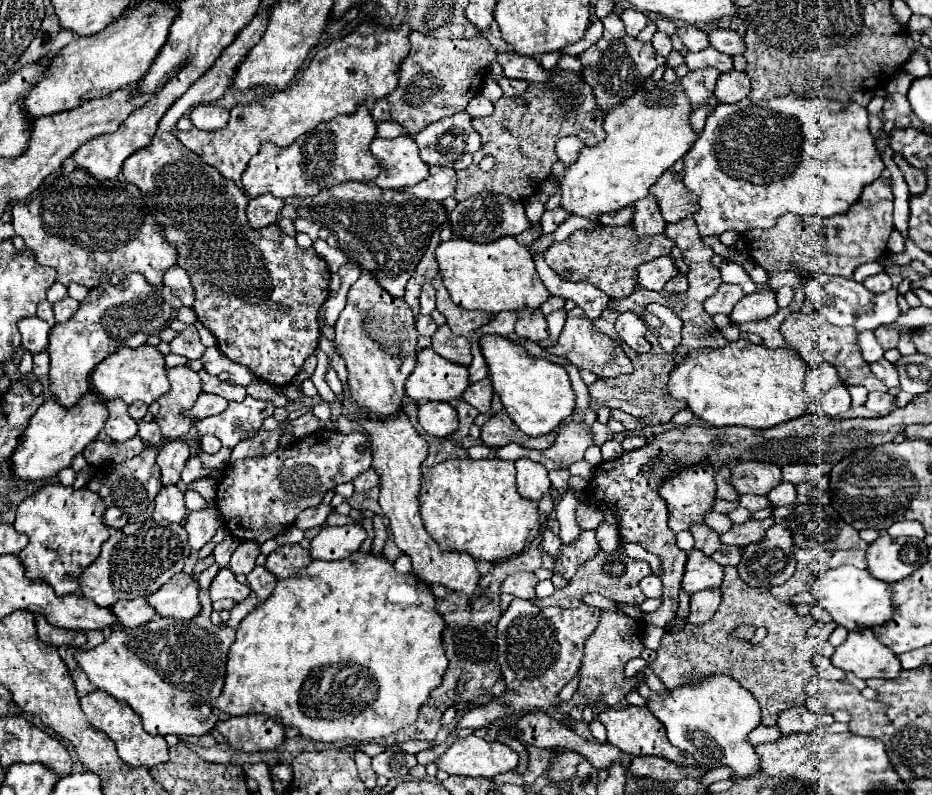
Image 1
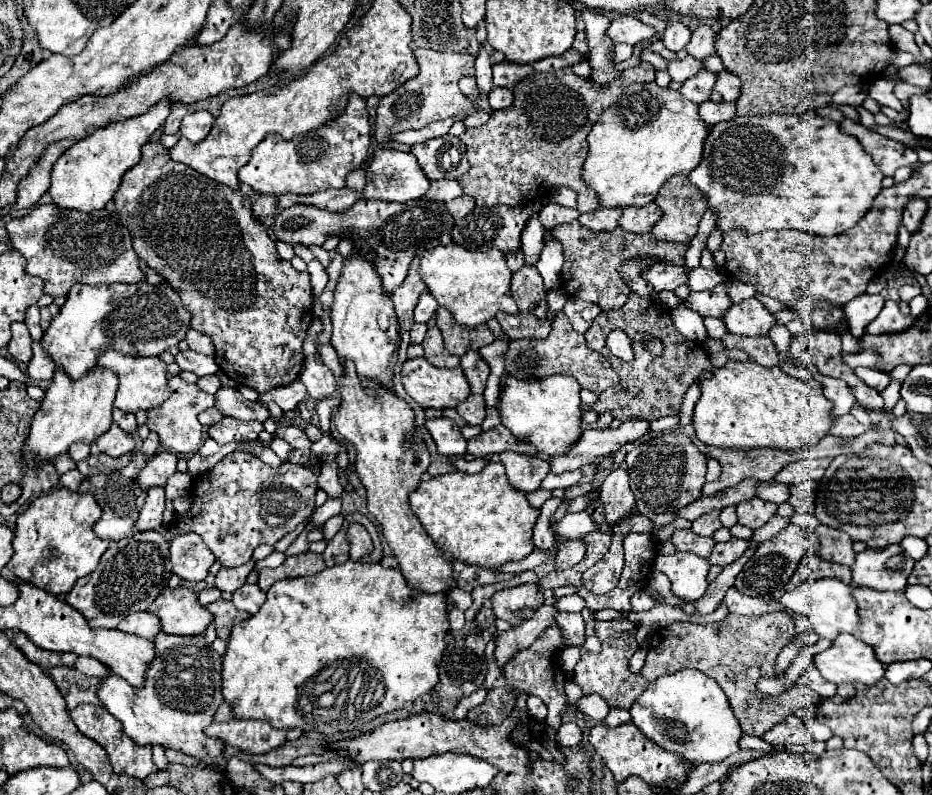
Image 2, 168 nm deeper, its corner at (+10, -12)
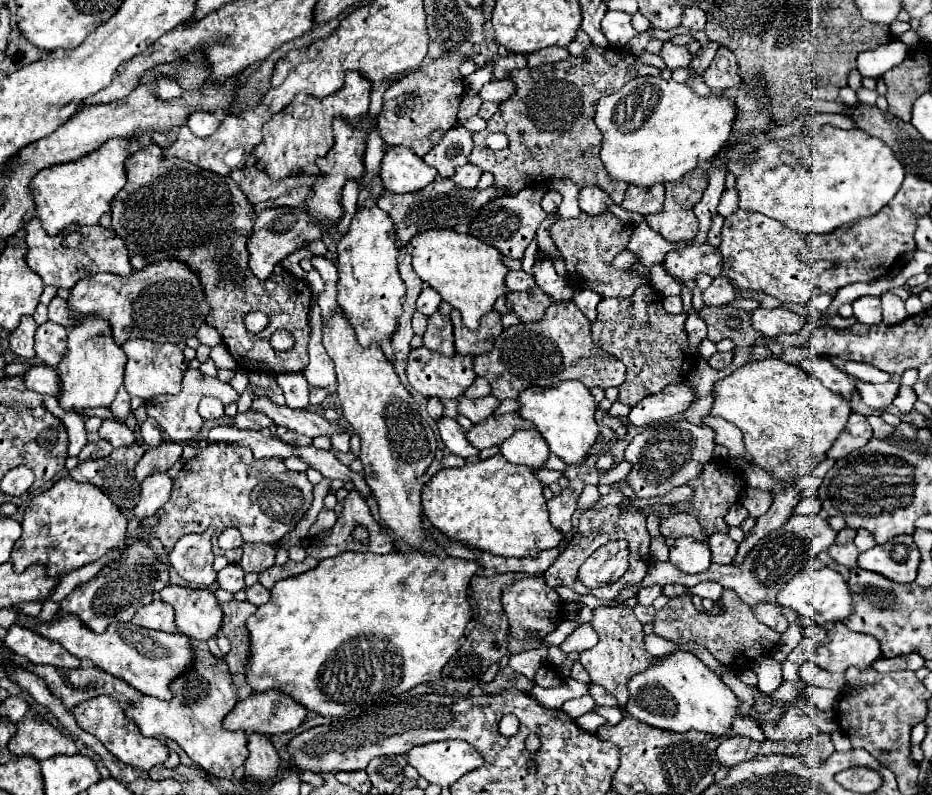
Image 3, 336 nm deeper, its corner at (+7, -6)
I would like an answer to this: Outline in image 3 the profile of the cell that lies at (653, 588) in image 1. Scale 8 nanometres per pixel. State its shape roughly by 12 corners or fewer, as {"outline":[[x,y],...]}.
{"outline":[[659,584],[641,588],[637,594],[639,604],[651,606],[661,594]]}

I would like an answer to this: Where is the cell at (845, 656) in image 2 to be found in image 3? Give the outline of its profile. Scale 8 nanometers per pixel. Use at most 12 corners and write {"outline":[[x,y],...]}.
{"outline":[[837,622],[811,660],[827,672],[865,670],[879,656],[873,636]]}

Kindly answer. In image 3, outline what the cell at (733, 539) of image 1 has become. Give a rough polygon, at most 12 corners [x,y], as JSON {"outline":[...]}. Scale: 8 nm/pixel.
{"outline":[[709,536],[711,560],[731,564],[739,548],[729,536]]}

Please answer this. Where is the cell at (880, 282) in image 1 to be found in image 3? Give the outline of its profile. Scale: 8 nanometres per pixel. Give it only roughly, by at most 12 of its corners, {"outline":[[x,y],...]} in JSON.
{"outline":[[861,296],[853,316],[867,324],[881,322],[881,298]]}

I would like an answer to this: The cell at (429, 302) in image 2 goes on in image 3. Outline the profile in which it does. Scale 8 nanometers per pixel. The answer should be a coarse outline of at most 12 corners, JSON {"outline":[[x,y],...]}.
{"outline":[[433,288],[421,290],[417,312],[431,316],[441,296]]}

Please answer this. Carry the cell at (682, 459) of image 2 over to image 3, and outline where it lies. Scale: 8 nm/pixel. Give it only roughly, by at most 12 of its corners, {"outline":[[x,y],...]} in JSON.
{"outline":[[687,420],[625,450],[637,498],[669,494],[711,460],[715,432]]}

